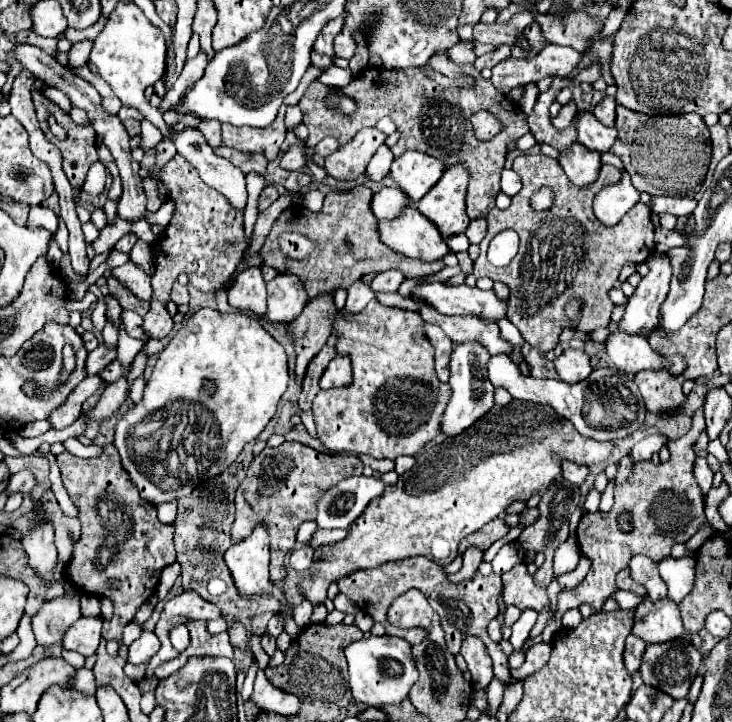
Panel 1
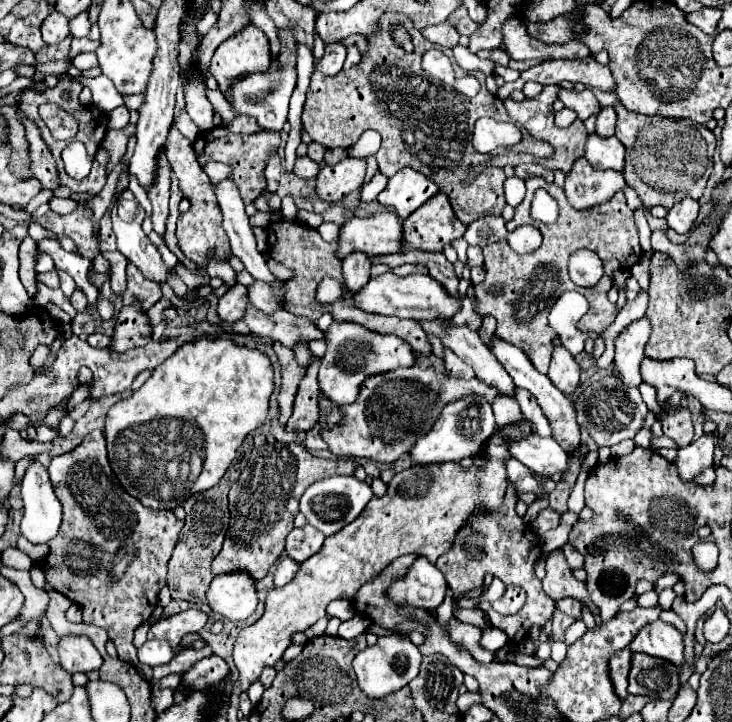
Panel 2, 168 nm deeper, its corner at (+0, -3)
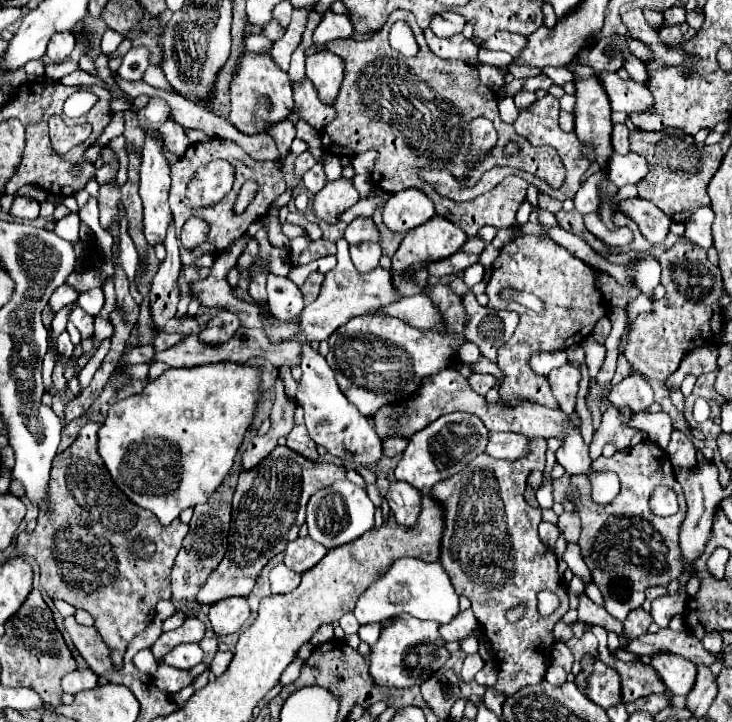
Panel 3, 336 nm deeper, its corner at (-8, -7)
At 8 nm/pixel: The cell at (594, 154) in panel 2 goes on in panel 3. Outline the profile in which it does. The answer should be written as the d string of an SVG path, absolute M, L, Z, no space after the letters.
M632 151L628 155L614 153L610 163L608 163L608 177L616 187L638 185L640 179L644 179L646 173L648 173L646 159L632 153Z

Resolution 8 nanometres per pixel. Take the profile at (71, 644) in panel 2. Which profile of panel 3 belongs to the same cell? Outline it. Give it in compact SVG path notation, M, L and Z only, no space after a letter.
M76 669L62 679L62 691L72 695L86 689L94 689L96 685L98 685L98 675L92 669Z

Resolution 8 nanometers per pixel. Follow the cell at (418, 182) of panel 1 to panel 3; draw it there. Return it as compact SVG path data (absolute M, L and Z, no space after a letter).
M418 189L392 193L386 207L382 209L384 225L390 231L398 231L398 233L406 233L414 227L420 227L432 217L434 217L432 201Z

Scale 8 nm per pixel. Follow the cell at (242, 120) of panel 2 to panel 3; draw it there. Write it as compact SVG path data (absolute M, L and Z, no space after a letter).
M286 119L286 121L280 121L280 123L272 125L272 127L268 129L268 135L276 141L278 151L280 151L280 153L282 153L282 157L284 157L284 155L288 153L290 145L292 145L294 137L296 137L296 127L294 127L294 121Z

